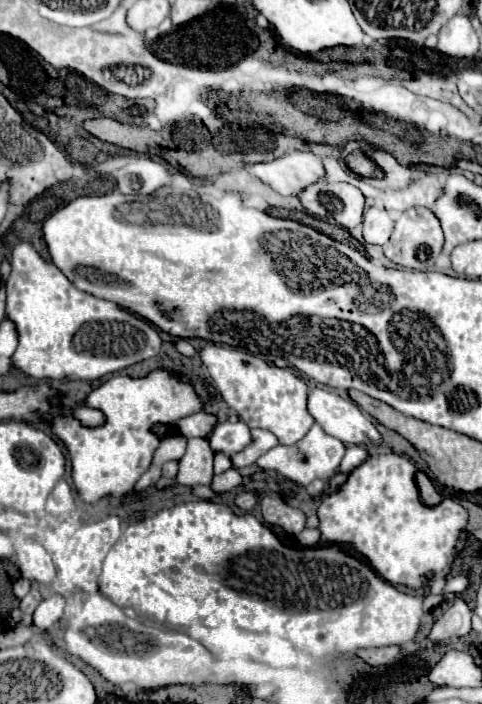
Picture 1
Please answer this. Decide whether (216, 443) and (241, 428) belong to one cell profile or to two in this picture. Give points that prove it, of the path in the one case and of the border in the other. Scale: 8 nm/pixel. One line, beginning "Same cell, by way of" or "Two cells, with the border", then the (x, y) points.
Same cell, by way of (235, 446)

